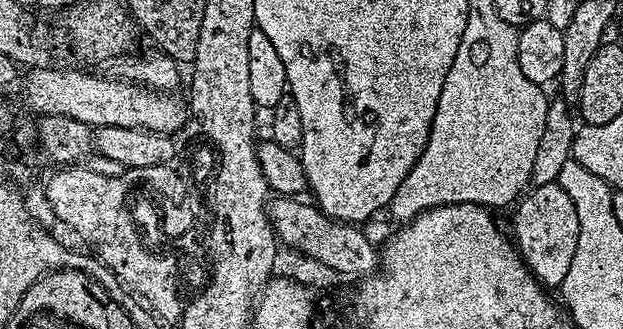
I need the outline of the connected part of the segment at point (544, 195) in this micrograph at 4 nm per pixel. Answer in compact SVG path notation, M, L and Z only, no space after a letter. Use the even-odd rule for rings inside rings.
M540 182L515 205L514 211L516 211L514 240L525 263L545 285L563 285L570 270L570 262L574 258L574 250L578 246L580 231L576 203L572 201L570 194L566 194L566 190L562 190L558 182Z

